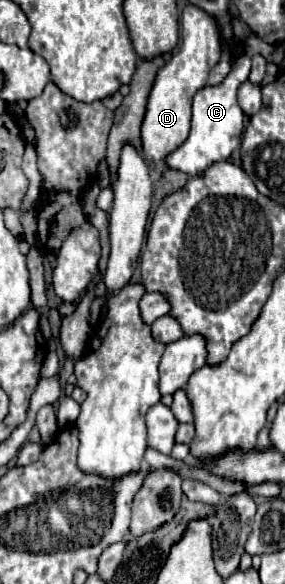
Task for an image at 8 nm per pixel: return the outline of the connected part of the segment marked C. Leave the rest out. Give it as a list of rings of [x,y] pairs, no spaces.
[[[241,55],[233,61],[229,75],[219,85],[207,85],[193,97],[193,121],[187,141],[167,157],[167,165],[187,175],[201,175],[215,161],[225,161],[241,145],[243,137],[243,111],[237,103],[237,89],[247,81],[251,71],[251,57]]]

